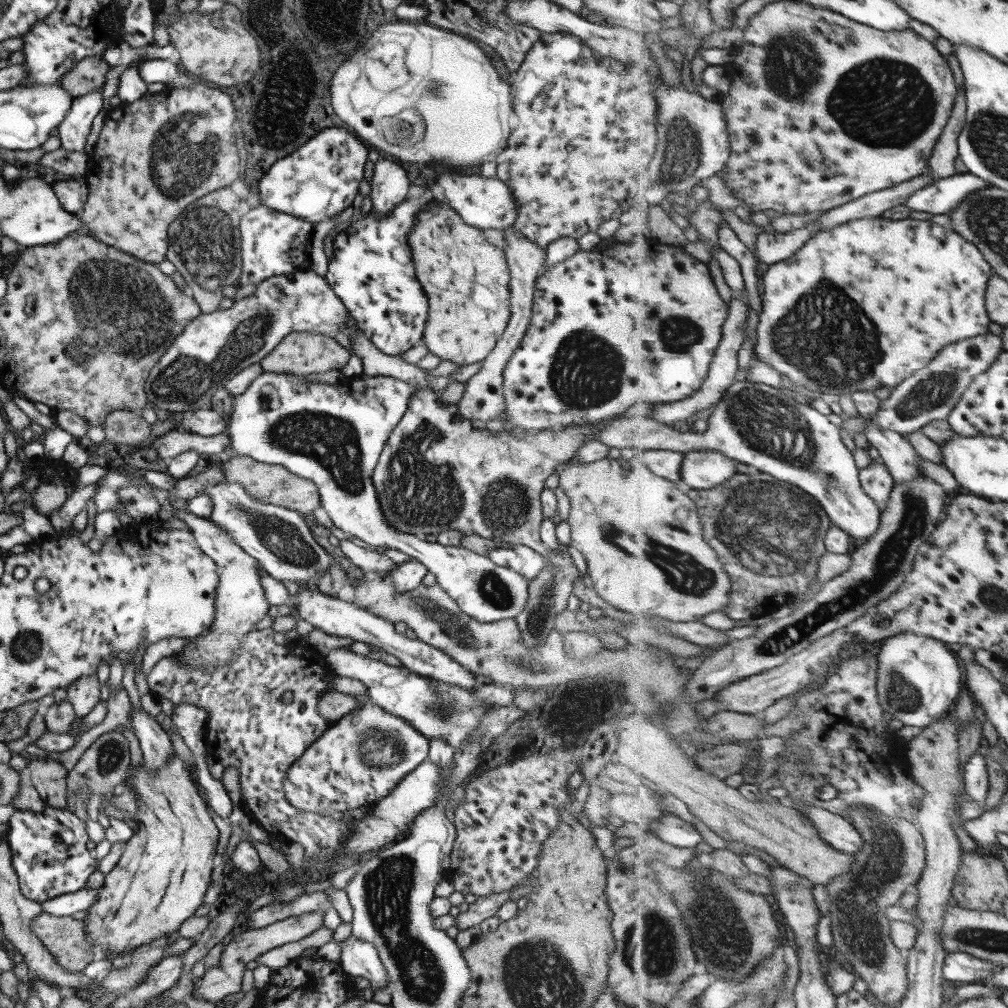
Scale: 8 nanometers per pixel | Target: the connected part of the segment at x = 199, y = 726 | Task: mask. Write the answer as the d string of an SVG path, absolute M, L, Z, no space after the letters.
M178 704L171 708L171 722L195 761L203 760L206 752L203 737L207 715L208 712L203 707L192 704Z

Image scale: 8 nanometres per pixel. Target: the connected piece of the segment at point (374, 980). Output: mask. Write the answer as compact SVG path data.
M349 935L339 945L339 968L349 978L361 976L369 981L371 986L377 985L378 990L386 988L385 969L379 961L377 952L371 943L359 940Z

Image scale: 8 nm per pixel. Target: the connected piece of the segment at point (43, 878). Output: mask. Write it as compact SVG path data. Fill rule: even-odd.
M44 805L42 813L33 813L27 810L15 809L7 820L6 844L10 851L11 868L15 871L18 890L23 897L39 903L51 900L61 894L73 893L85 888L87 878L96 870L98 861L87 851L85 844L88 840L86 825L75 814L62 809Z

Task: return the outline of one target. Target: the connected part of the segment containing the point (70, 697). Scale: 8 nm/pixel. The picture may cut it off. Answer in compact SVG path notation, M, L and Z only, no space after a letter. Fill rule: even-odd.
M83 675L76 678L66 689L66 701L72 706L77 717L91 712L99 700L99 683L97 675Z

